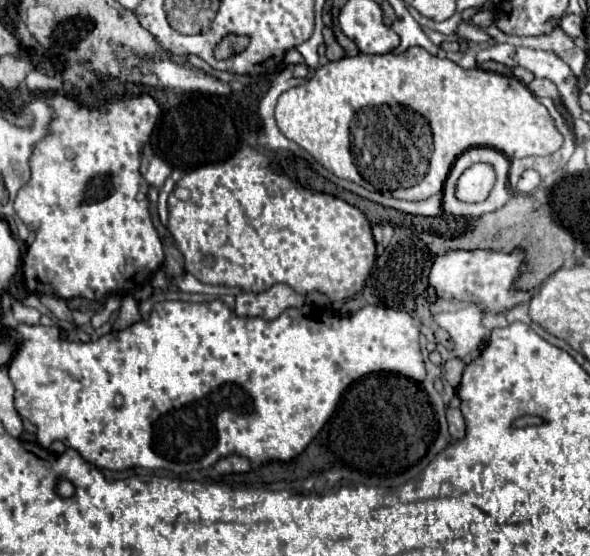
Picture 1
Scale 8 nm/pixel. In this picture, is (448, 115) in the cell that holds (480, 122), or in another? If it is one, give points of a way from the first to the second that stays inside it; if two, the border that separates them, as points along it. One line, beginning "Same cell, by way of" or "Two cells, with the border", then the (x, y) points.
Same cell, by way of (464, 120)

